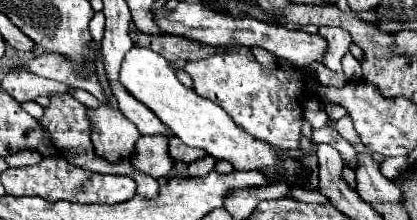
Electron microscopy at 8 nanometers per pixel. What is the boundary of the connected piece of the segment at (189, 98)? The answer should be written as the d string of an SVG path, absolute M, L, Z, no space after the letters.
M133 46L125 54L123 64L121 64L121 72L119 72L119 82L125 86L125 90L133 98L137 98L149 110L153 110L155 116L167 128L171 128L171 132L175 136L179 136L187 146L203 148L209 156L213 156L217 160L231 162L235 170L255 170L255 168L263 170L271 180L281 180L281 176L285 176L291 184L295 184L297 176L303 174L303 166L297 158L279 156L277 148L243 132L227 116L227 112L223 112L215 102L199 96L193 88L183 86L177 80L169 62L161 54L153 52L151 48Z

